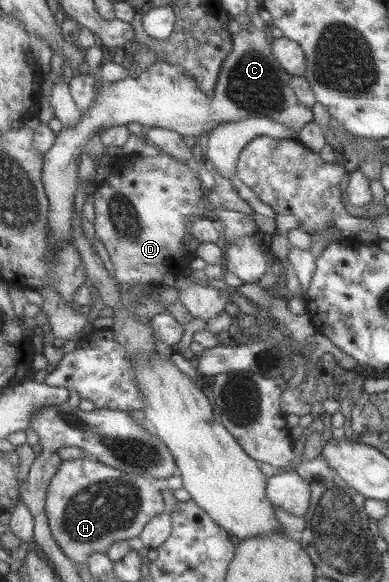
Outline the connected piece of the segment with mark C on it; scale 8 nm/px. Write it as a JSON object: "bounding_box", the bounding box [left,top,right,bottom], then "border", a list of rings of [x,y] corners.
{"bounding_box":[43,22,312,247],"border":[[[251,22],[246,26],[240,25],[240,30],[236,35],[232,35],[232,48],[221,62],[219,73],[217,74],[214,88],[211,95],[203,93],[195,83],[189,83],[186,75],[179,65],[171,65],[164,61],[155,60],[146,71],[139,76],[131,78],[127,76],[119,82],[103,84],[101,82],[97,94],[94,96],[92,104],[80,114],[80,120],[71,127],[65,127],[58,135],[56,144],[46,154],[46,165],[44,166],[43,182],[46,193],[51,203],[51,213],[49,222],[51,223],[51,233],[49,233],[48,247],[56,247],[60,244],[71,242],[71,222],[73,222],[73,195],[78,185],[78,163],[77,157],[83,153],[83,147],[92,136],[96,135],[99,128],[107,128],[113,125],[124,125],[129,122],[139,123],[143,129],[149,127],[161,127],[181,136],[196,137],[200,144],[204,136],[220,123],[233,122],[236,119],[246,117],[267,117],[284,125],[292,135],[312,120],[311,108],[301,104],[289,87],[290,75],[279,65],[273,57],[271,38],[266,30],[255,28]]]}

